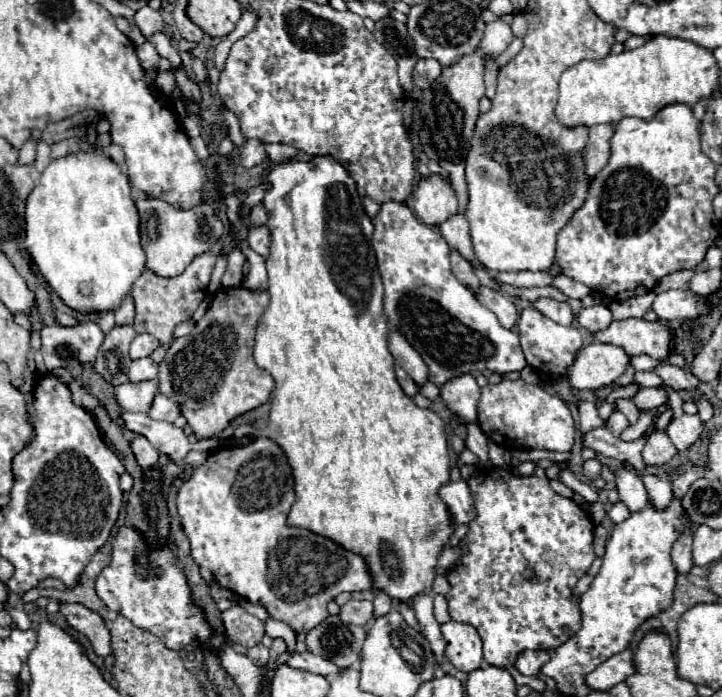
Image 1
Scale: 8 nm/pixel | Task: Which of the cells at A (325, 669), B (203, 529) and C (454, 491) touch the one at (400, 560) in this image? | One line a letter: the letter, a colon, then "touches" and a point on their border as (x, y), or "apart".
A: apart
B: touches (307, 528)
C: touches (445, 502)

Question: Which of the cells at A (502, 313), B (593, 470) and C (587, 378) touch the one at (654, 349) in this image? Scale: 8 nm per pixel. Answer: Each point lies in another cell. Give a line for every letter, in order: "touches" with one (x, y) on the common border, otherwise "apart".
A: apart
B: apart
C: touches (613, 344)

